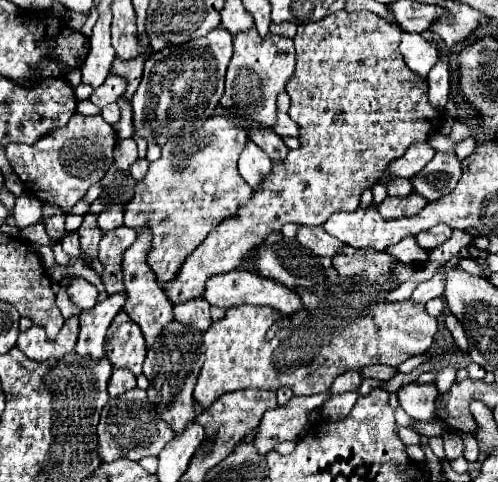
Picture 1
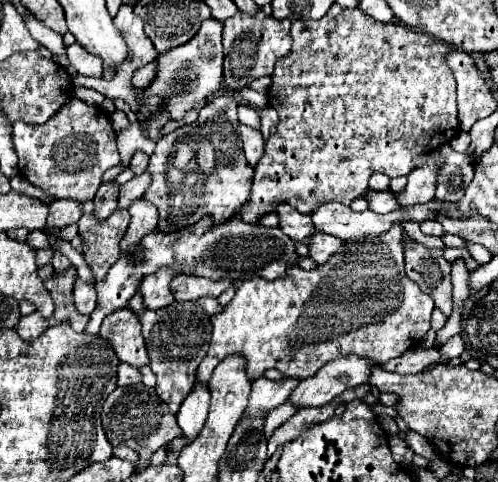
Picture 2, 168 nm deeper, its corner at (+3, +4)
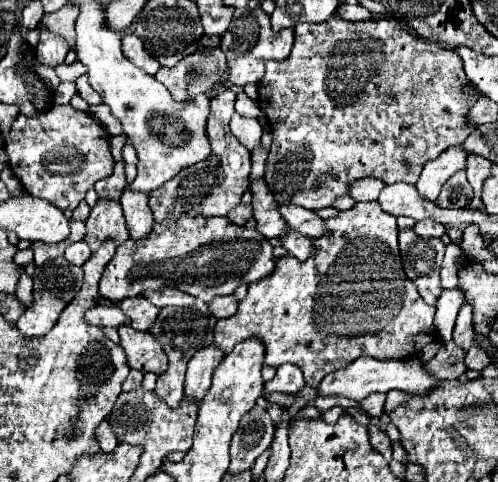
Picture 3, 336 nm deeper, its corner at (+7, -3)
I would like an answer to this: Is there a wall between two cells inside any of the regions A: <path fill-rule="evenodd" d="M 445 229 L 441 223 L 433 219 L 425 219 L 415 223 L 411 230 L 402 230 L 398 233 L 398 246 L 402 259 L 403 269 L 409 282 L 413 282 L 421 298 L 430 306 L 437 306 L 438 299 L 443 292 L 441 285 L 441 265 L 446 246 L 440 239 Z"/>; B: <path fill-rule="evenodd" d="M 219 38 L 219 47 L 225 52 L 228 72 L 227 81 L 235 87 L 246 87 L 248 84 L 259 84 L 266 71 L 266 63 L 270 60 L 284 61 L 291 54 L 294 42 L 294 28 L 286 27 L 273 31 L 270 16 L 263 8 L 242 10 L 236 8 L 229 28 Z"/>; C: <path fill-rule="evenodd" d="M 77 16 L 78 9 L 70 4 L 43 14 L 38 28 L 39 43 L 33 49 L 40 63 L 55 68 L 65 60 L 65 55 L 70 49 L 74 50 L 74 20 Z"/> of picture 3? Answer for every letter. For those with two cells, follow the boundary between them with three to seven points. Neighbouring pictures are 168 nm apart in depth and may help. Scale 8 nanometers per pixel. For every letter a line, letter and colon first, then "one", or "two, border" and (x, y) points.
A: two, border (411, 230), (421, 237), (439, 238)
B: one
C: two, border (40, 25), (43, 24), (60, 34), (69, 43), (70, 48)

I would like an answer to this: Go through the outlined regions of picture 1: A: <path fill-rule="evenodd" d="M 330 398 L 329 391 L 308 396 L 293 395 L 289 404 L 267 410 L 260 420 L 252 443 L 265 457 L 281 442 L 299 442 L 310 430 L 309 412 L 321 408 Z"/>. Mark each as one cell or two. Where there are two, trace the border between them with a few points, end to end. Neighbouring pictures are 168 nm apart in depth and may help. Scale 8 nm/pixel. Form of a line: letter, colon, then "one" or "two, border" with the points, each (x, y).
A: one

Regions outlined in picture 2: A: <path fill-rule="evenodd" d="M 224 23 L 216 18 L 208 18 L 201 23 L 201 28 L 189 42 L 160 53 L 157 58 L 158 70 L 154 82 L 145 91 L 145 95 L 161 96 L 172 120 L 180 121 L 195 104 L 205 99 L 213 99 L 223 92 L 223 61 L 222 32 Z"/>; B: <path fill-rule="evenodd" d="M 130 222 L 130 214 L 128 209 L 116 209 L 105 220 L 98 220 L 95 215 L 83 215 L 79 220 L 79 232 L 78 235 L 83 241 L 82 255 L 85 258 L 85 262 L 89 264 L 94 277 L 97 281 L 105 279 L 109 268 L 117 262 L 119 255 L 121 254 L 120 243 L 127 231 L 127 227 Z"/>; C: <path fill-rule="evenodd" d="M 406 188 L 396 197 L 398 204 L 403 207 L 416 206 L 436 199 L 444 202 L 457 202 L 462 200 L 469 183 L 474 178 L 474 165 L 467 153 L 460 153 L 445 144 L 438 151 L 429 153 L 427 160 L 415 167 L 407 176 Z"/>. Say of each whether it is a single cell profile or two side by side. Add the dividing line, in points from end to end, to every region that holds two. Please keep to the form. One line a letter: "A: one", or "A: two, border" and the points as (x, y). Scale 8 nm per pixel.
A: one
B: one
C: two, border (438, 150), (438, 153), (444, 159), (444, 164), (437, 173), (434, 193), (436, 198)

